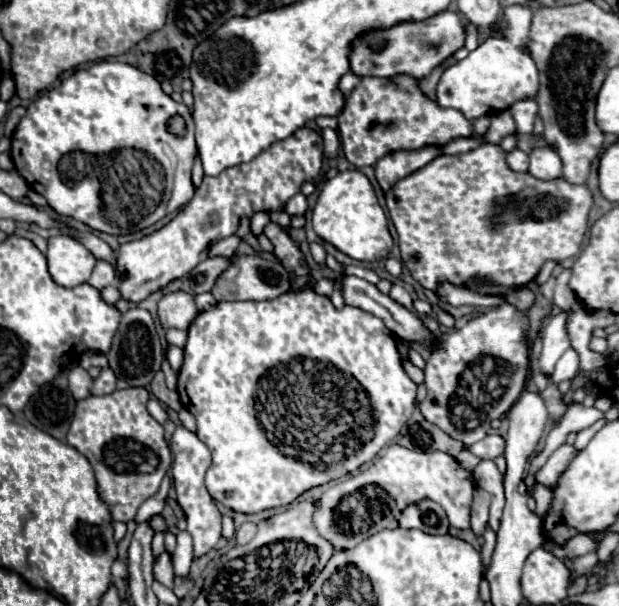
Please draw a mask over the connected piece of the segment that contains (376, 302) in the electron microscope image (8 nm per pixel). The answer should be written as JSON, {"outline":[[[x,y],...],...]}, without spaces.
{"outline":[[[344,276],[344,300],[350,306],[360,306],[362,310],[382,318],[398,338],[406,338],[410,342],[426,342],[428,348],[432,348],[432,336],[428,330],[424,330],[422,320],[396,304],[390,296],[382,294],[374,284],[356,276]]]}

